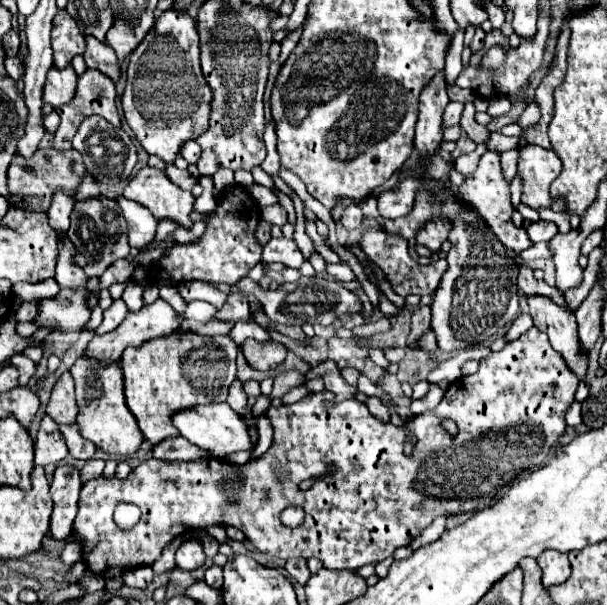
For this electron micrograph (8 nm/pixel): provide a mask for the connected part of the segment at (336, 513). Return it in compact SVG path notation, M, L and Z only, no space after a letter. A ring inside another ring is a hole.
M532 327L516 341L510 341L502 351L490 353L486 359L482 359L480 369L474 375L466 375L454 381L446 389L438 411L426 411L414 419L406 419L402 427L376 419L368 407L356 399L328 407L326 403L334 401L332 391L308 393L298 403L278 407L272 405L268 409L266 417L274 429L274 441L262 457L250 459L244 465L218 461L214 457L188 463L162 461L152 457L142 461L126 479L100 475L86 481L80 489L78 515L72 525L74 535L62 541L46 535L42 553L50 559L56 559L64 551L66 543L76 539L82 547L82 561L86 563L86 569L96 577L110 579L140 565L152 565L174 537L190 529L232 525L238 527L254 547L278 559L288 561L316 557L328 569L356 571L368 563L384 561L394 553L394 549L408 545L412 537L422 533L440 515L460 515L490 505L498 491L514 481L520 473L540 467L550 447L564 433L564 413L574 401L578 383L580 379L562 361L562 355L552 349L546 333ZM442 419L452 419L458 425L458 433L454 437L444 437ZM410 435L416 443L412 455L408 457L404 453L404 443ZM328 465L336 467L330 479L320 479L306 491L298 487L300 481L312 475L322 475ZM282 467L290 473L290 477L286 481L276 481L276 471ZM264 489L270 493L268 499L262 499ZM120 501L134 503L142 511L140 521L128 531L122 531L112 519L114 507ZM292 505L302 507L306 517L300 527L286 529L280 521L280 513Z

